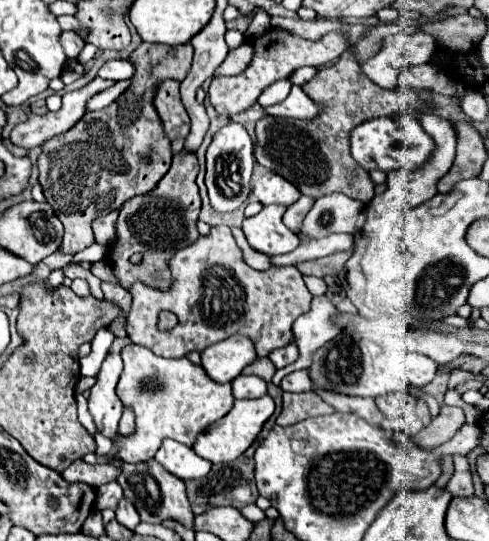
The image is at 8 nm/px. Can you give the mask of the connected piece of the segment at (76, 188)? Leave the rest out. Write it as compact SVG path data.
M141 43L131 53L129 59L135 63L137 73L133 75L133 79L135 79L133 85L123 93L123 97L119 97L115 103L111 103L103 111L87 113L77 125L73 125L71 131L45 141L41 145L43 151L37 157L39 183L43 187L43 195L45 195L47 203L55 209L55 215L59 217L59 221L65 227L63 243L59 247L59 251L65 255L75 255L75 253L87 249L89 245L93 245L95 237L93 237L91 223L101 215L121 209L123 203L129 201L131 197L143 195L143 193L149 193L151 189L155 189L157 181L161 181L165 177L167 169L171 167L171 157L173 157L171 143L165 137L161 121L153 107L153 93L161 81L165 81L165 79L181 81L187 75L189 67L191 67L191 59L193 59L193 47L191 45L173 45L171 47L171 45Z

